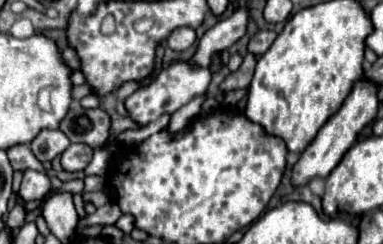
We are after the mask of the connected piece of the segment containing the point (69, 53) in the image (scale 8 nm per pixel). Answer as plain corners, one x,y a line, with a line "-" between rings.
68,46
61,52
61,58
71,69
73,70
81,69
80,61
78,59
76,51
71,47

